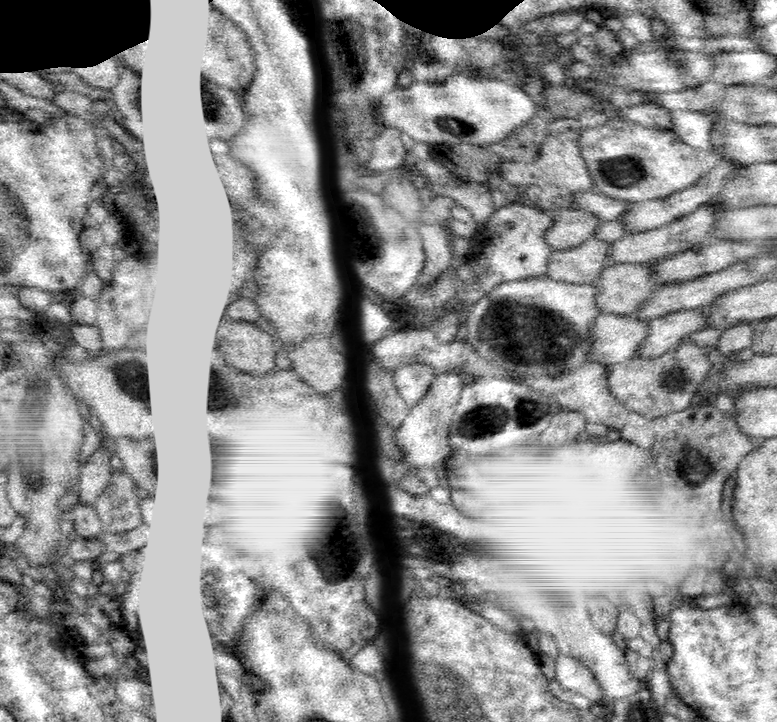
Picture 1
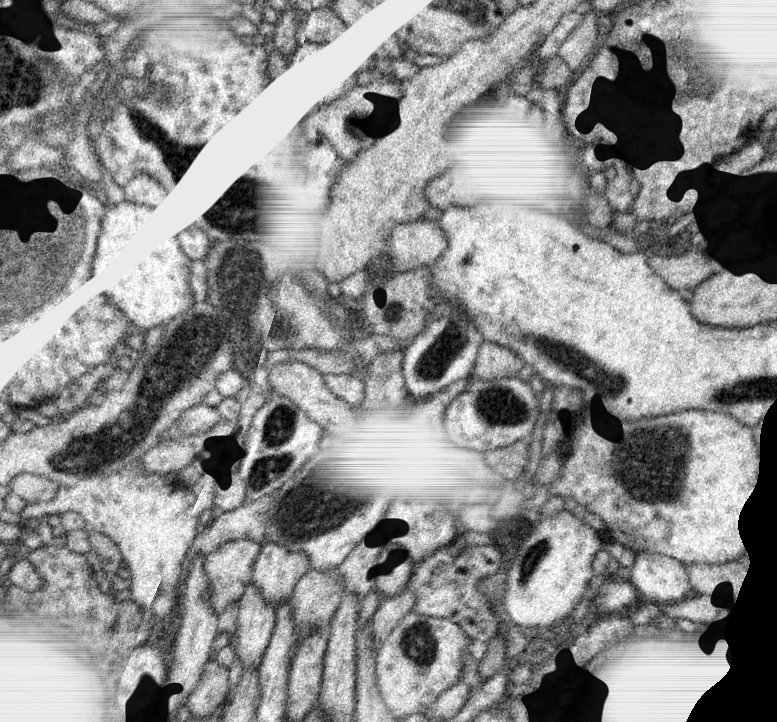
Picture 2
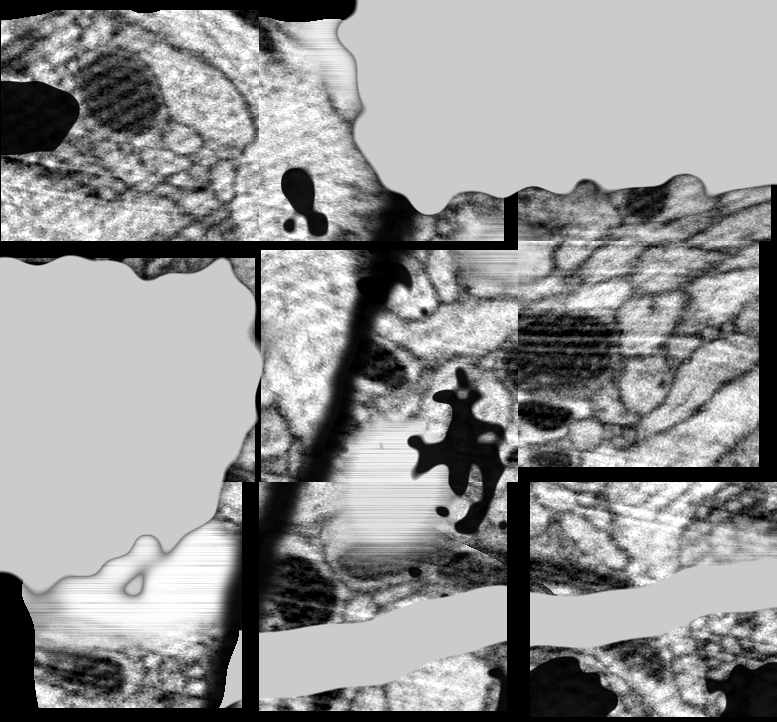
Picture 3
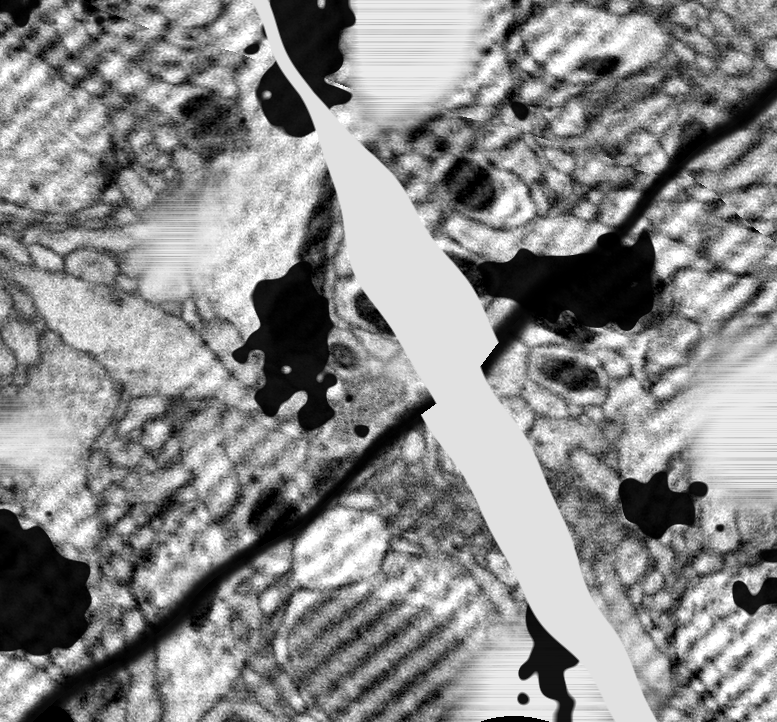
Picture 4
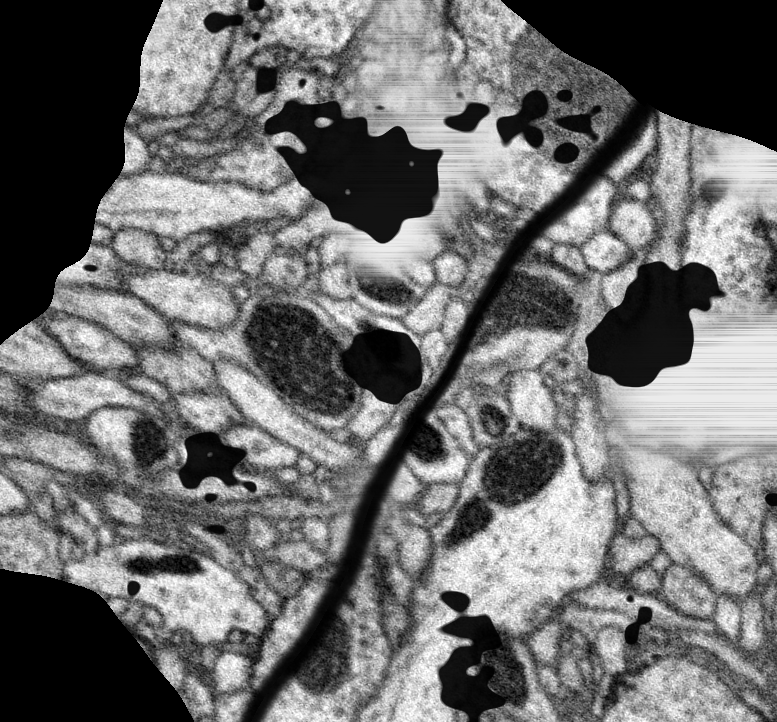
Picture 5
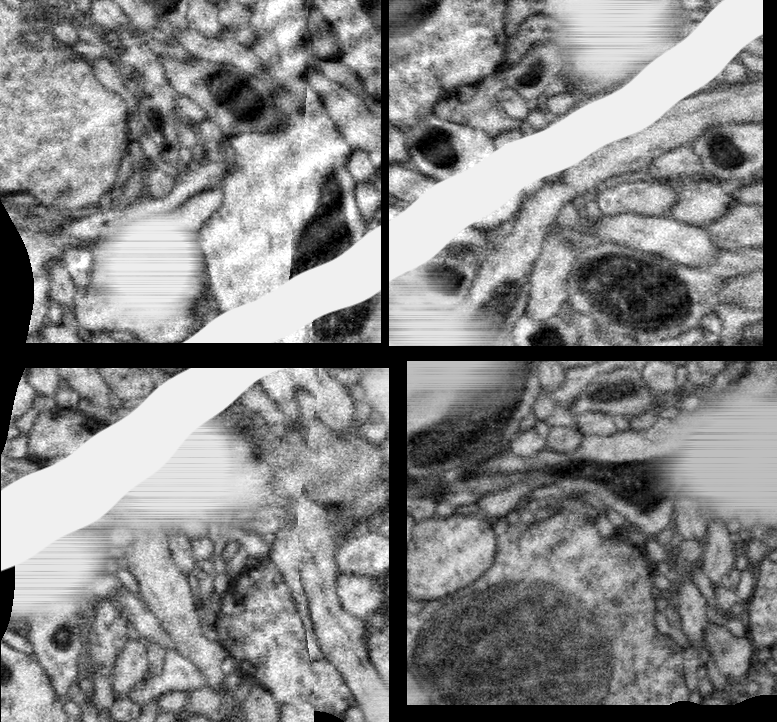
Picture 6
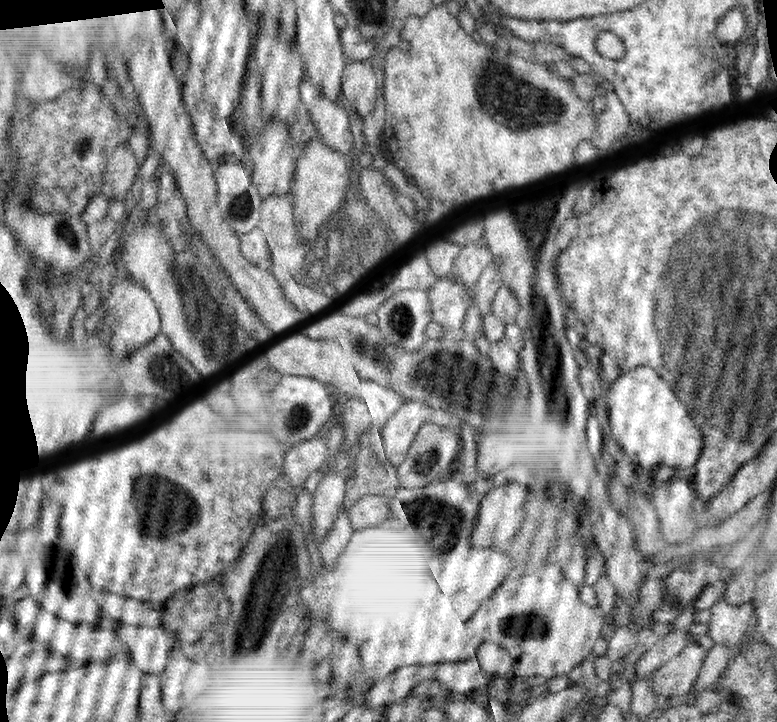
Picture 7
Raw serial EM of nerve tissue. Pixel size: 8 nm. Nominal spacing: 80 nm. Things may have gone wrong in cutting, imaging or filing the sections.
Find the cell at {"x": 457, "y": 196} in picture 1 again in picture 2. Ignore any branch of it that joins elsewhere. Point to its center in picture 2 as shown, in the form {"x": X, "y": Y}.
{"x": 476, "y": 518}

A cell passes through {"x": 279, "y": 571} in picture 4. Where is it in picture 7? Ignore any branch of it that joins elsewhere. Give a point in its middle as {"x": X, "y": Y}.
{"x": 673, "y": 503}

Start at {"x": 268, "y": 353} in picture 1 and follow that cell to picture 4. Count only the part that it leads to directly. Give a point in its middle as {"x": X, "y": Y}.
{"x": 223, "y": 338}

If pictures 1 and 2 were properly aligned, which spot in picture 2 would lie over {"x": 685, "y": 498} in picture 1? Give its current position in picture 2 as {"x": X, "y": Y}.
{"x": 98, "y": 607}

